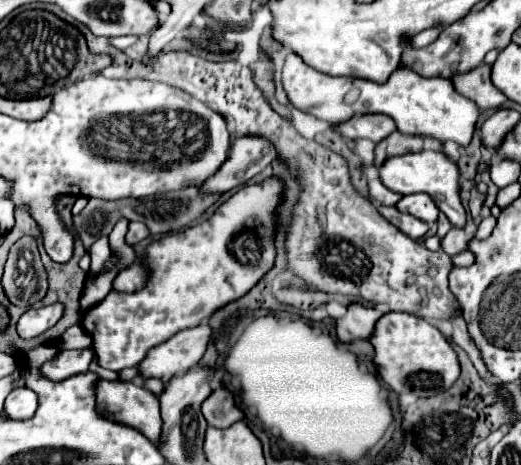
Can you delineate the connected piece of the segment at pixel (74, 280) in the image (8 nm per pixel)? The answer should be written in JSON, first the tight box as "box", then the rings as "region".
{"box":[38,238,87,336],"region":[[[77,238],[73,258],[65,264],[57,264],[43,252],[43,246],[41,246],[41,260],[47,268],[49,288],[45,298],[38,304],[42,303],[42,306],[51,305],[53,302],[65,304],[65,316],[59,320],[59,336],[67,328],[71,328],[73,324],[79,322],[79,310],[81,310],[79,298],[81,298],[81,292],[83,292],[83,286],[87,280],[87,274],[77,264],[79,258],[83,256],[83,252],[85,252],[85,248],[83,248],[81,240]]]}

